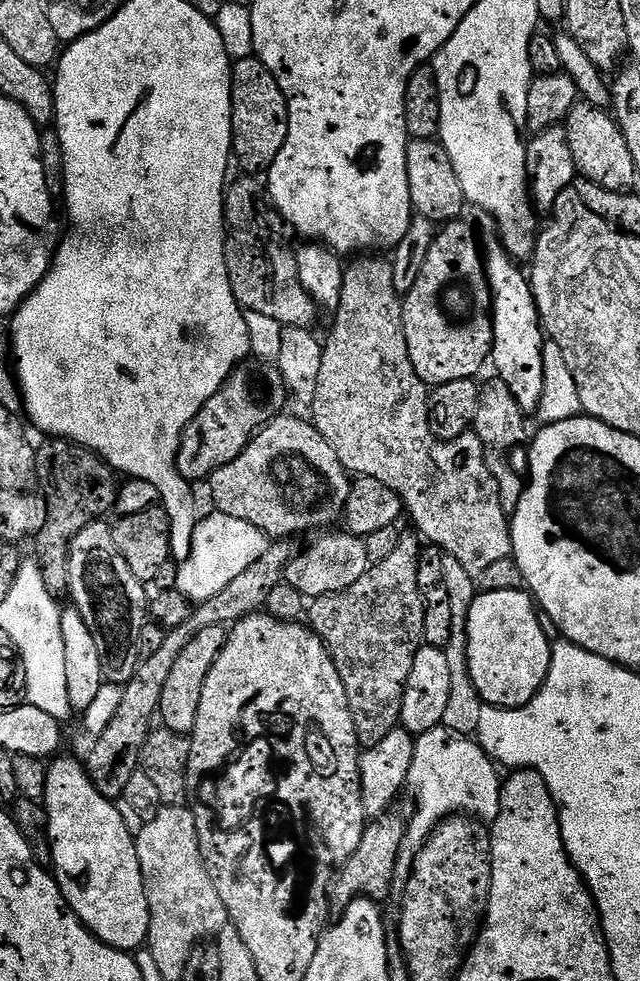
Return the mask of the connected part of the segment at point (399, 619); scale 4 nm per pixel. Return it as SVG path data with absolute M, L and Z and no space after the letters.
M401 535L390 558L371 565L368 572L362 574L358 582L354 582L354 586L341 592L331 592L329 596L315 597L306 612L307 623L312 631L324 639L338 670L338 678L342 678L361 749L378 746L378 742L382 742L382 738L386 738L386 734L390 734L390 730L400 724L406 678L410 678L414 654L421 648L424 638L424 599L418 586L418 562L422 544L415 535L412 536Z

